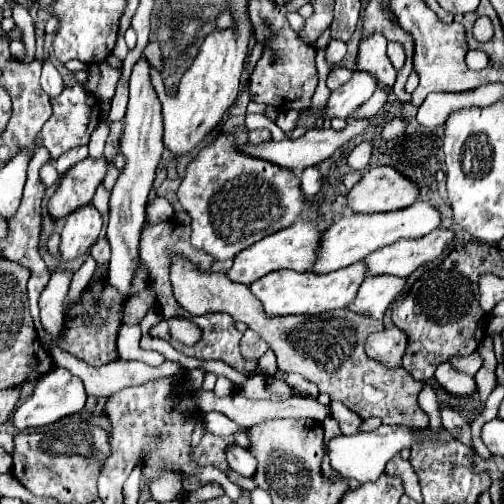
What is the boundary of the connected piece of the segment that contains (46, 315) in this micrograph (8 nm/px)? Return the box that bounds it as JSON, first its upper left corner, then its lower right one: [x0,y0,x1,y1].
[41,270,73,340]

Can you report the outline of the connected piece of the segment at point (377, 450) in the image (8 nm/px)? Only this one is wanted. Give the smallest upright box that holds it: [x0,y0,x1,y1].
[327,426,421,484]

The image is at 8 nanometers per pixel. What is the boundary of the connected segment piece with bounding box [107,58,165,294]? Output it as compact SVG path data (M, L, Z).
M141 58L131 74L129 82L129 104L123 118L123 136L121 136L121 154L125 158L125 168L121 170L109 200L109 226L107 240L111 244L111 262L109 262L109 284L113 284L121 294L127 294L131 280L139 266L139 234L145 222L147 196L153 188L155 172L165 150L163 146L163 120L161 120L161 102L157 92L149 82L149 62Z

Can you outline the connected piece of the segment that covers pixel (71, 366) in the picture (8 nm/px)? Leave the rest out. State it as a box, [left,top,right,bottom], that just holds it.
[51,344,179,396]

